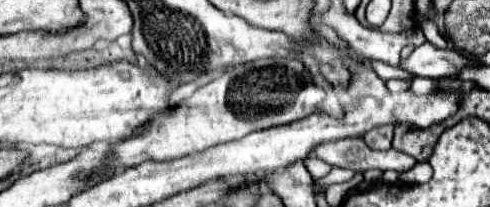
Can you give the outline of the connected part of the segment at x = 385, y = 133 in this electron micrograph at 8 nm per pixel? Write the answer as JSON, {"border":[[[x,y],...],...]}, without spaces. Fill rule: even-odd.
{"border":[[[382,126],[382,128],[376,128],[376,130],[368,132],[364,136],[364,140],[368,142],[368,146],[372,146],[376,150],[386,150],[392,146],[393,133],[394,128],[392,126]],[[370,140],[374,140],[374,144],[370,144]],[[376,140],[382,140],[384,144],[376,144]]]}

